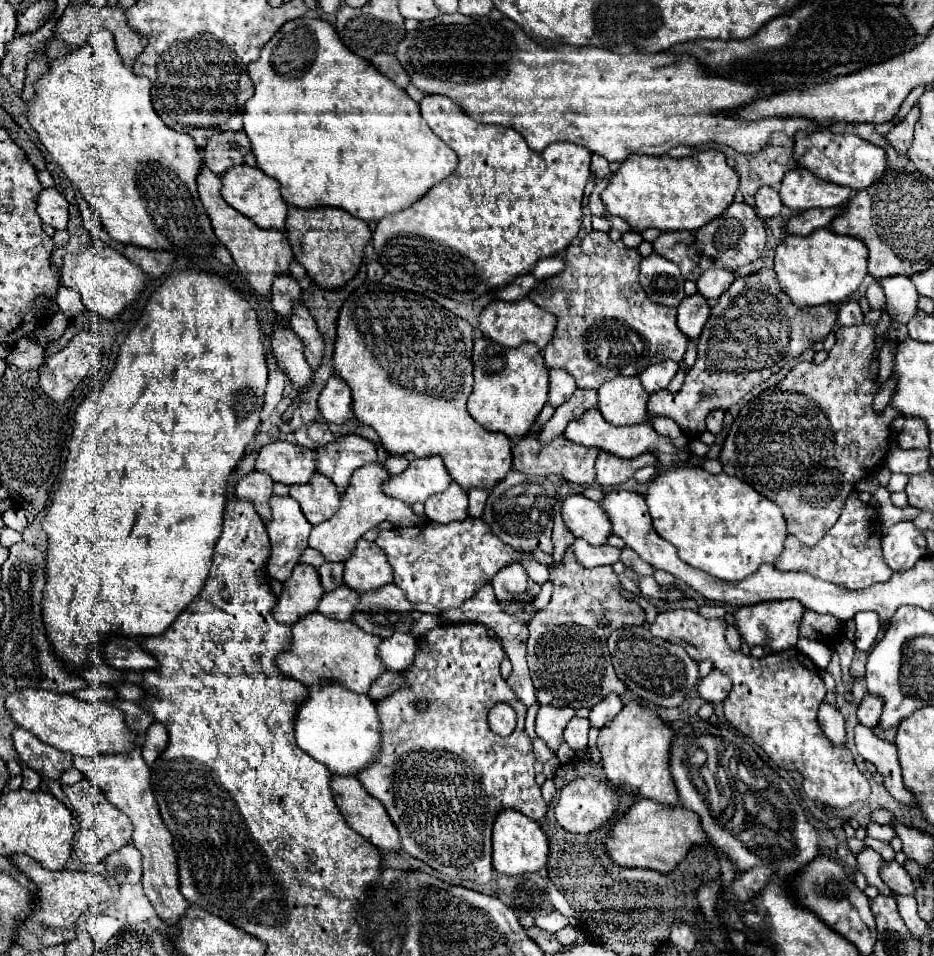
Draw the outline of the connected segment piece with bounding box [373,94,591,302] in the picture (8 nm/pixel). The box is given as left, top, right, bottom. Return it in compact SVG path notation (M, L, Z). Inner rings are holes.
M431 94L425 96L419 106L429 128L457 152L459 164L453 172L455 182L447 176L435 184L423 200L419 198L399 214L389 214L377 222L373 232L377 260L391 276L413 282L423 290L467 302L511 282L519 274L529 274L537 260L557 256L573 242L581 228L583 188L591 176L591 152L585 146L557 142L543 152L535 152L517 130L473 120L449 96Z

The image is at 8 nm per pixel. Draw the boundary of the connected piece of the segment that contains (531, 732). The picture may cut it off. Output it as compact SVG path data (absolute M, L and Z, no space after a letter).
M535 702L535 704L533 704L527 709L525 719L525 731L531 740L534 740L537 737L535 732L535 720L539 706L539 702Z

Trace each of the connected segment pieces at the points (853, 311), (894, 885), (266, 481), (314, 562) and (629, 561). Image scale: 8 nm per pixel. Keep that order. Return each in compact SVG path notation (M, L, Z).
M849 300L847 304L843 304L837 314L837 326L853 326L853 324L865 324L865 316L857 300Z
M895 860L889 862L883 868L883 880L885 884L895 892L895 894L905 894L905 896L915 896L915 884L911 880L911 876L907 874L907 870L903 866L899 866Z
M253 470L249 472L247 476L243 476L235 488L235 494L243 500L249 500L253 502L257 514L263 518L263 522L269 520L271 512L267 508L267 500L271 498L273 494L273 480L267 472L259 472L259 470Z
M305 548L303 554L301 554L301 558L299 558L299 562L305 562L305 564L311 564L311 566L319 568L319 564L323 564L325 558L323 558L323 554L319 554L319 550L315 550L315 548Z
M625 546L625 548L621 550L621 562L623 562L625 566L633 568L633 570L639 572L639 574L647 574L647 576L653 574L653 566L647 564L647 562L643 562L643 560L639 558L639 554L637 554L633 548L629 548L629 546Z

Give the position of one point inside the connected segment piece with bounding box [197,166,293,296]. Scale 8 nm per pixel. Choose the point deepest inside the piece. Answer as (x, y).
(258, 253)

